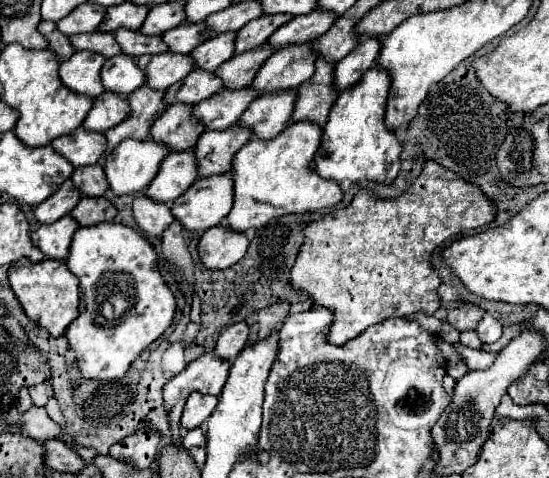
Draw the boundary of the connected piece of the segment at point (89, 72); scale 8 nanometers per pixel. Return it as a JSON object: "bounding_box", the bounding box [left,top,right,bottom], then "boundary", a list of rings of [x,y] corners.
{"bounding_box":[60,51,106,97],"boundary":[[[76,51],[68,61],[60,65],[60,79],[68,89],[80,95],[98,97],[106,91],[100,79],[100,69],[104,61],[106,57],[94,51]]]}

